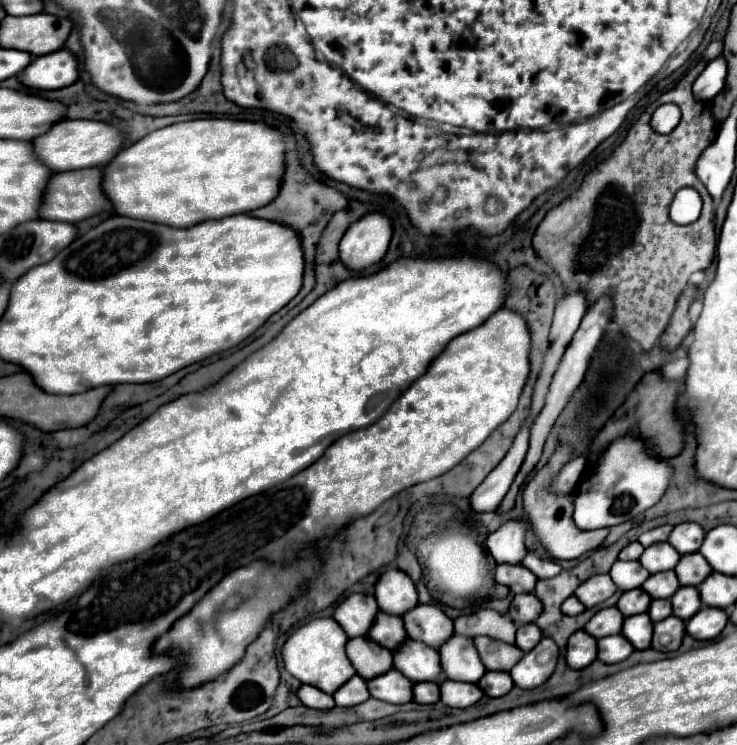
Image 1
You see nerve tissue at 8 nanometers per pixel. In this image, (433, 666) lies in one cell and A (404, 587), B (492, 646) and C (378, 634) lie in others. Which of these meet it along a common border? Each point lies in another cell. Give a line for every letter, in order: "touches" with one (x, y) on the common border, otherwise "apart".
A: apart
B: apart
C: touches (400, 646)

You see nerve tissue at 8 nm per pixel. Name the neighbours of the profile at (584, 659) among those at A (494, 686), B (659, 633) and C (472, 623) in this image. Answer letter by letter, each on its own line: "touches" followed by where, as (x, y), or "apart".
A: apart
B: apart
C: apart

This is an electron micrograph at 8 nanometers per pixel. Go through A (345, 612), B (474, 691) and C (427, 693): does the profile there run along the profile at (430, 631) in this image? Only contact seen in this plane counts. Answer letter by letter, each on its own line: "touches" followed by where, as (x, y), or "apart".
A: apart
B: apart
C: apart

